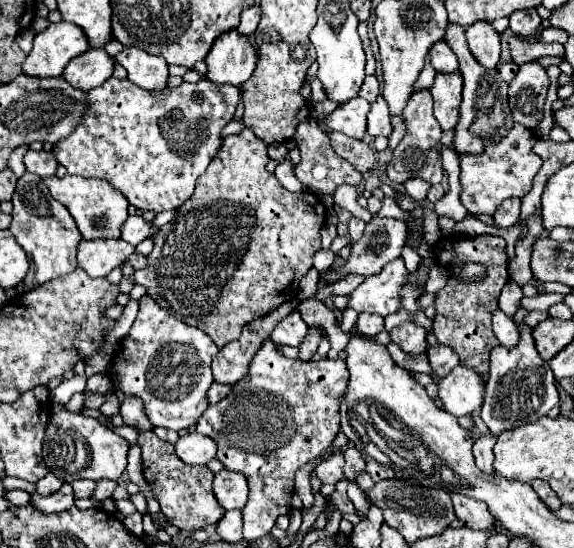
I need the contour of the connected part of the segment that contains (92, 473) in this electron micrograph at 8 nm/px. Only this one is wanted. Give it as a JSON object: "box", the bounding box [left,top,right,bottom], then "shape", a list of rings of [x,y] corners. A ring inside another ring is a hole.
{"box":[44,403,128,483],"shape":[[[54,403],[52,415],[46,425],[44,433],[44,465],[48,465],[48,471],[54,473],[64,483],[72,483],[76,479],[120,479],[120,475],[126,469],[126,457],[128,457],[128,441],[118,437],[112,429],[102,425],[98,419],[88,417],[84,413],[70,413],[64,405]],[[72,439],[80,439],[80,445],[70,445]]]}

